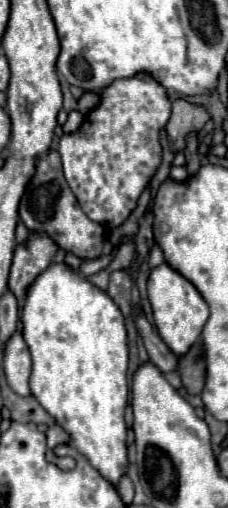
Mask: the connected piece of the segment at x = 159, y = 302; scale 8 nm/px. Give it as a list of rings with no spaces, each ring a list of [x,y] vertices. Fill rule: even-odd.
[[[162,263],[160,267],[152,269],[148,277],[148,299],[152,305],[152,317],[154,325],[162,337],[162,341],[170,347],[170,351],[178,357],[186,355],[186,351],[198,341],[202,327],[208,321],[208,305],[198,293],[198,289],[184,279],[178,271],[174,271],[170,265]]]

